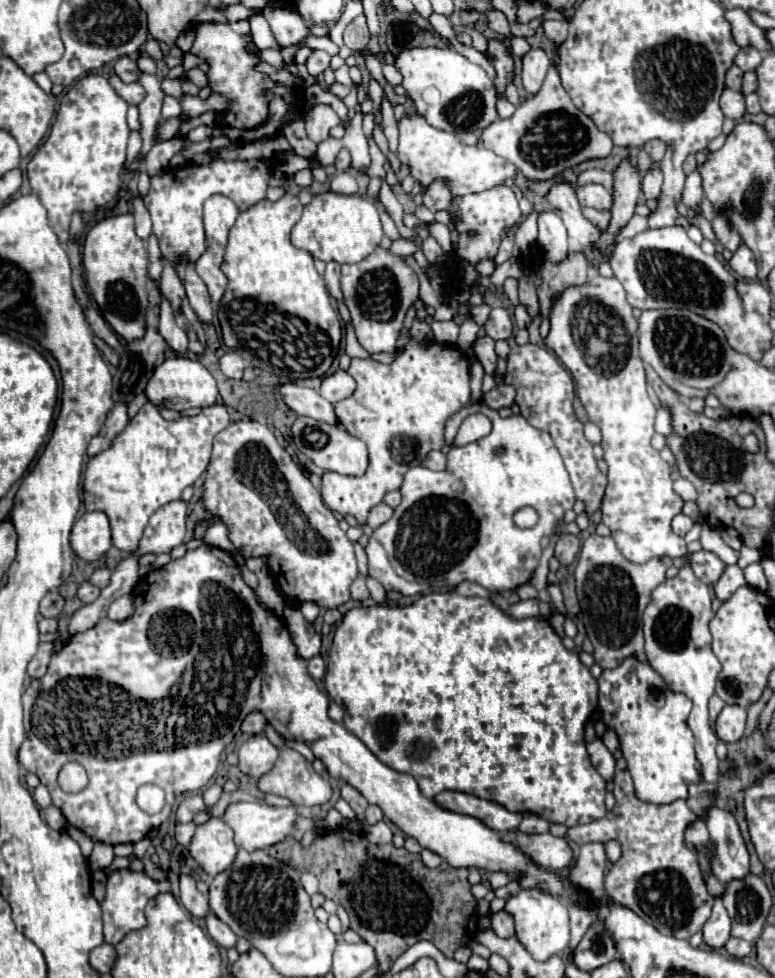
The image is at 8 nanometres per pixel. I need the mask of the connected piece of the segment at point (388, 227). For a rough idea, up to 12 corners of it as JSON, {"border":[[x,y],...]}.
{"border":[[388,212],[380,214],[384,234],[398,240],[398,228]]}

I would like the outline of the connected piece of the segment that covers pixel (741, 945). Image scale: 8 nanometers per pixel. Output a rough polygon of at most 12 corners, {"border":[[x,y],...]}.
{"border":[[730,938],[726,942],[728,954],[744,958],[752,946],[742,938]]}

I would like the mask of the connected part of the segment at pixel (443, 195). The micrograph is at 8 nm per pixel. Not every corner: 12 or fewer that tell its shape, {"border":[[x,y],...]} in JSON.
{"border":[[444,182],[424,192],[428,210],[448,210],[458,256],[494,258],[502,228],[520,218],[516,194],[494,186],[450,198]]}

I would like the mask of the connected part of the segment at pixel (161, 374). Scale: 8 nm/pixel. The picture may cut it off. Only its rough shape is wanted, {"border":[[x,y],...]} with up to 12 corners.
{"border":[[186,356],[166,358],[146,396],[172,410],[216,404],[212,374]]}

